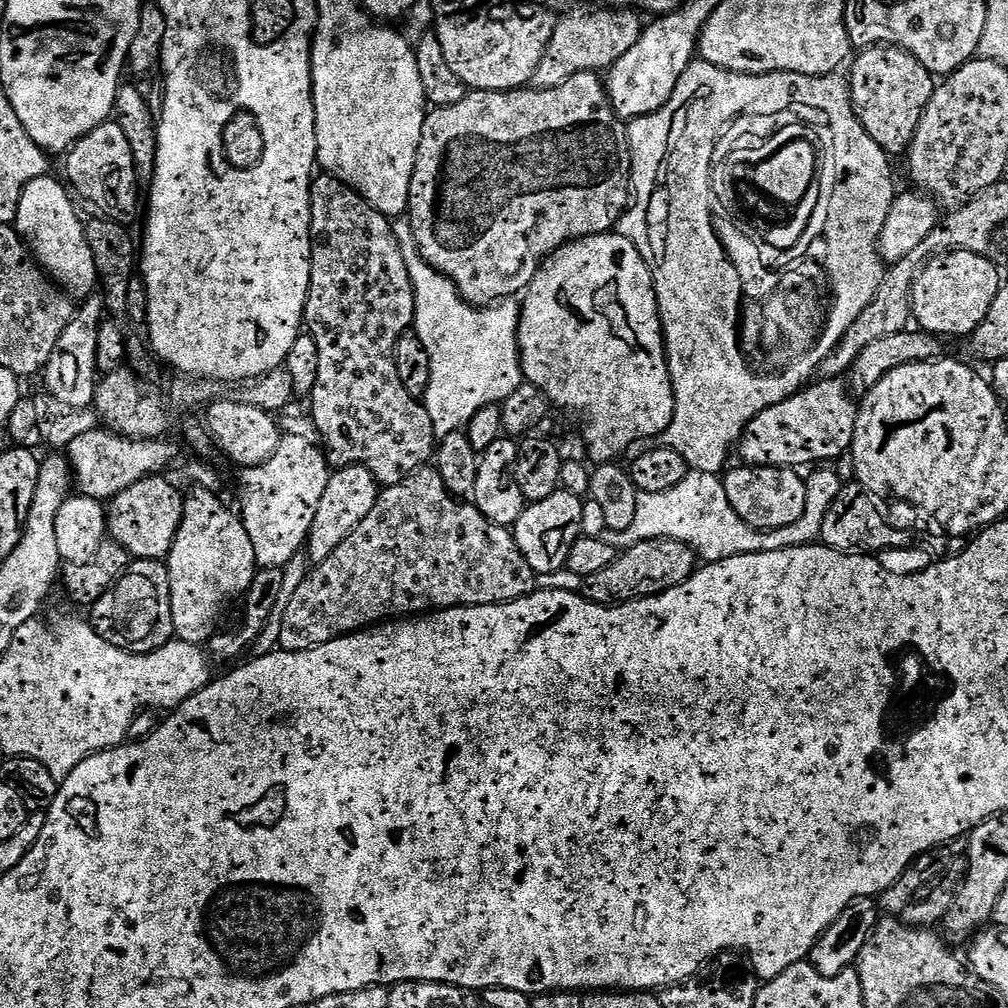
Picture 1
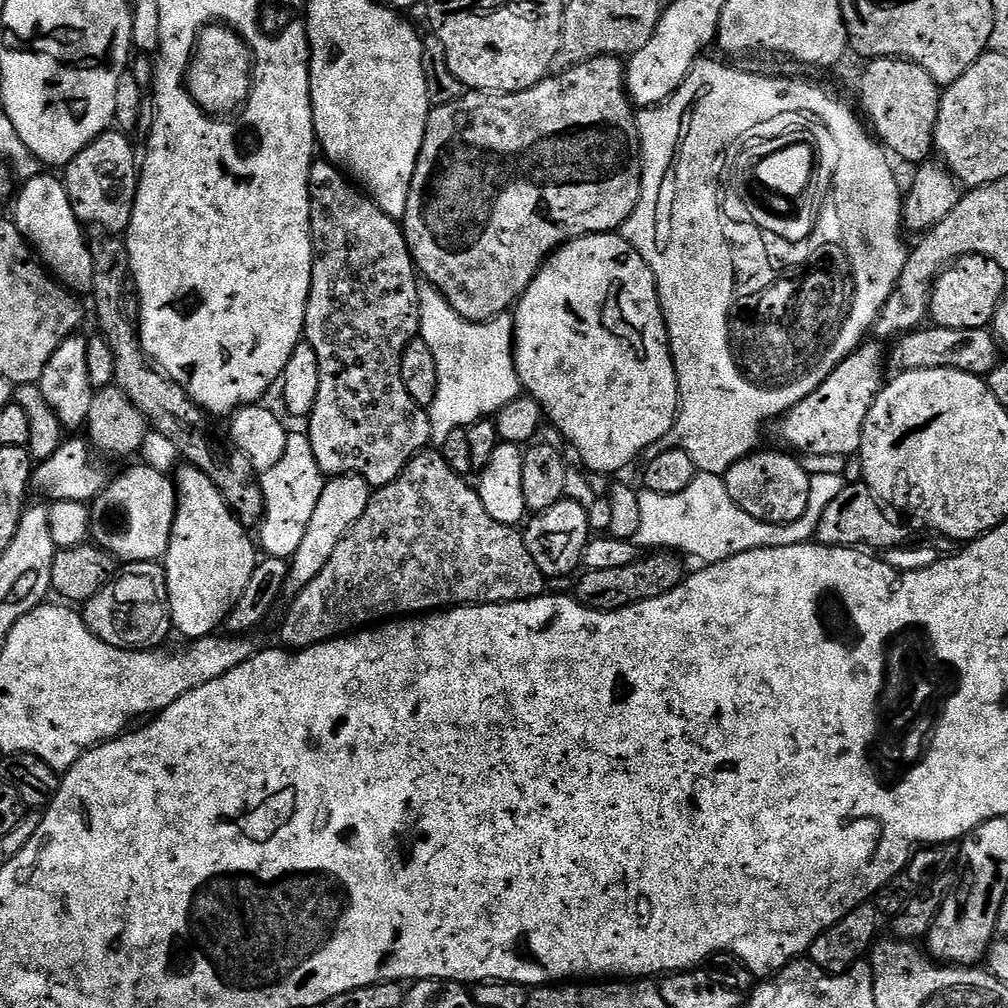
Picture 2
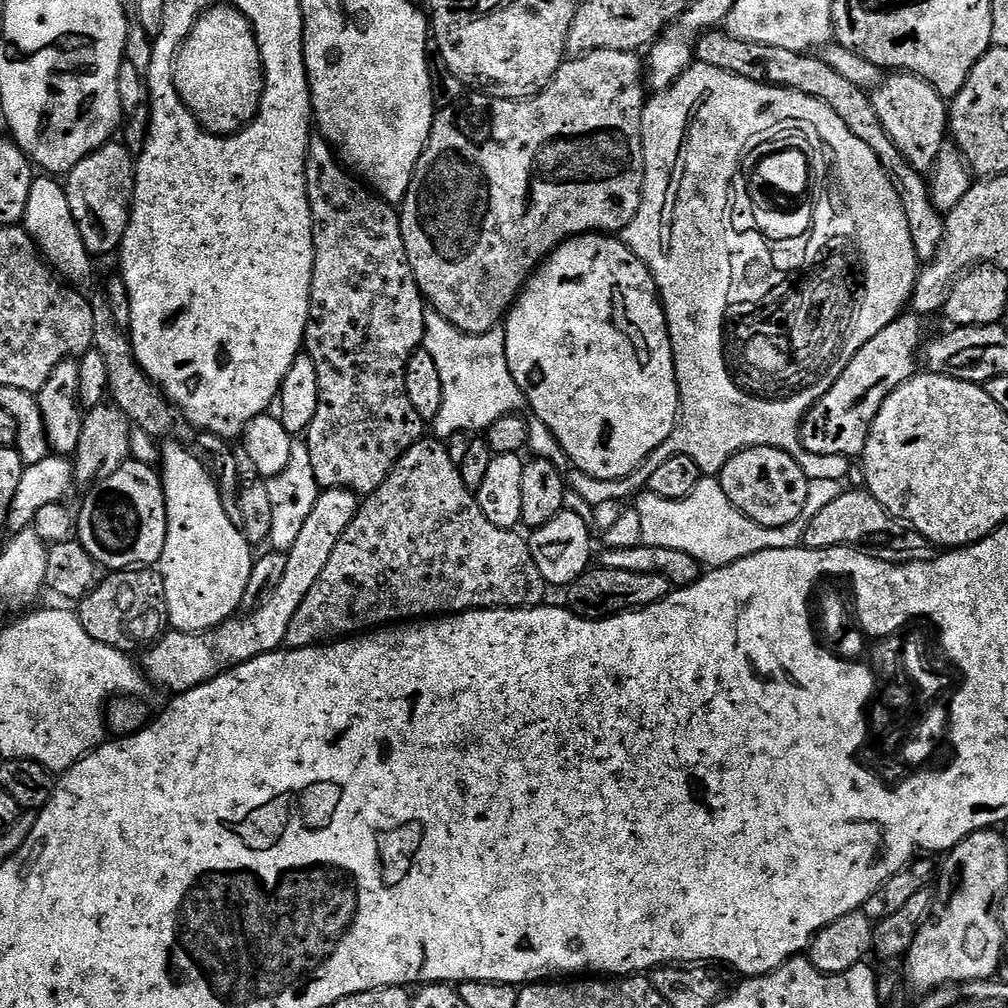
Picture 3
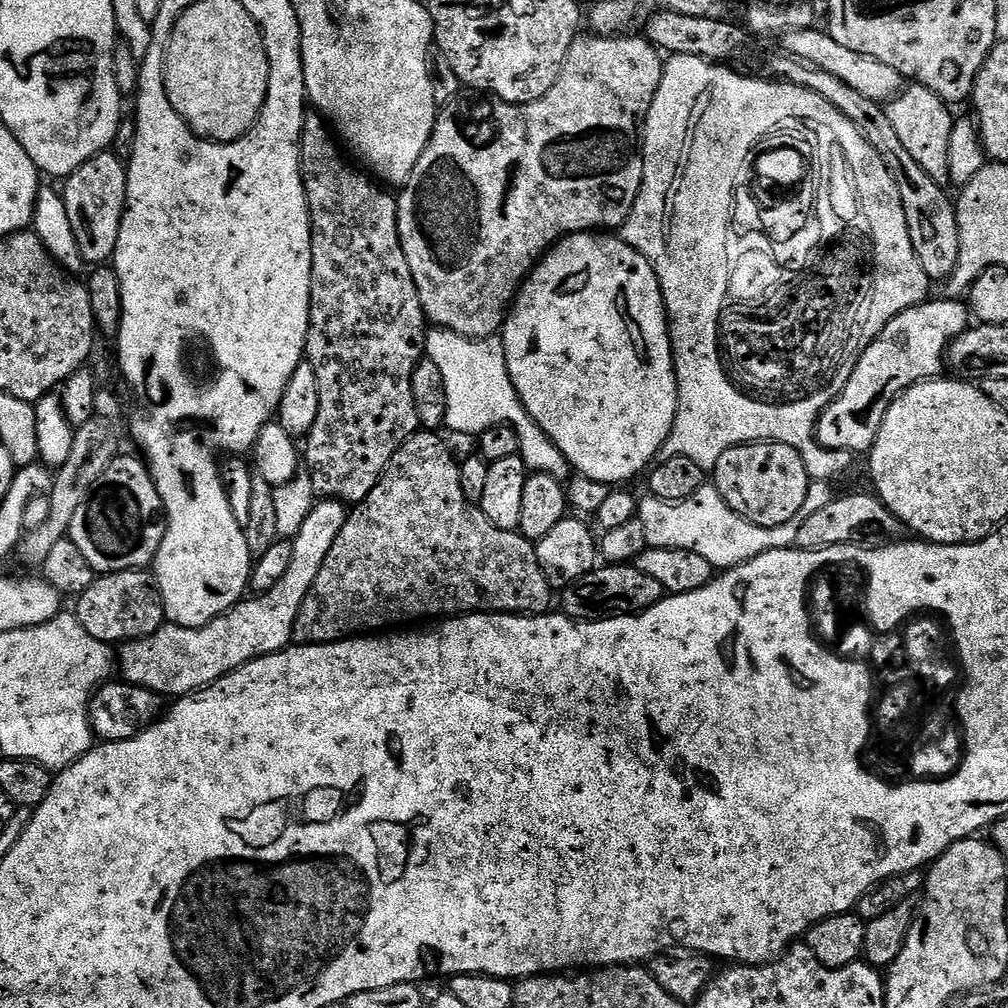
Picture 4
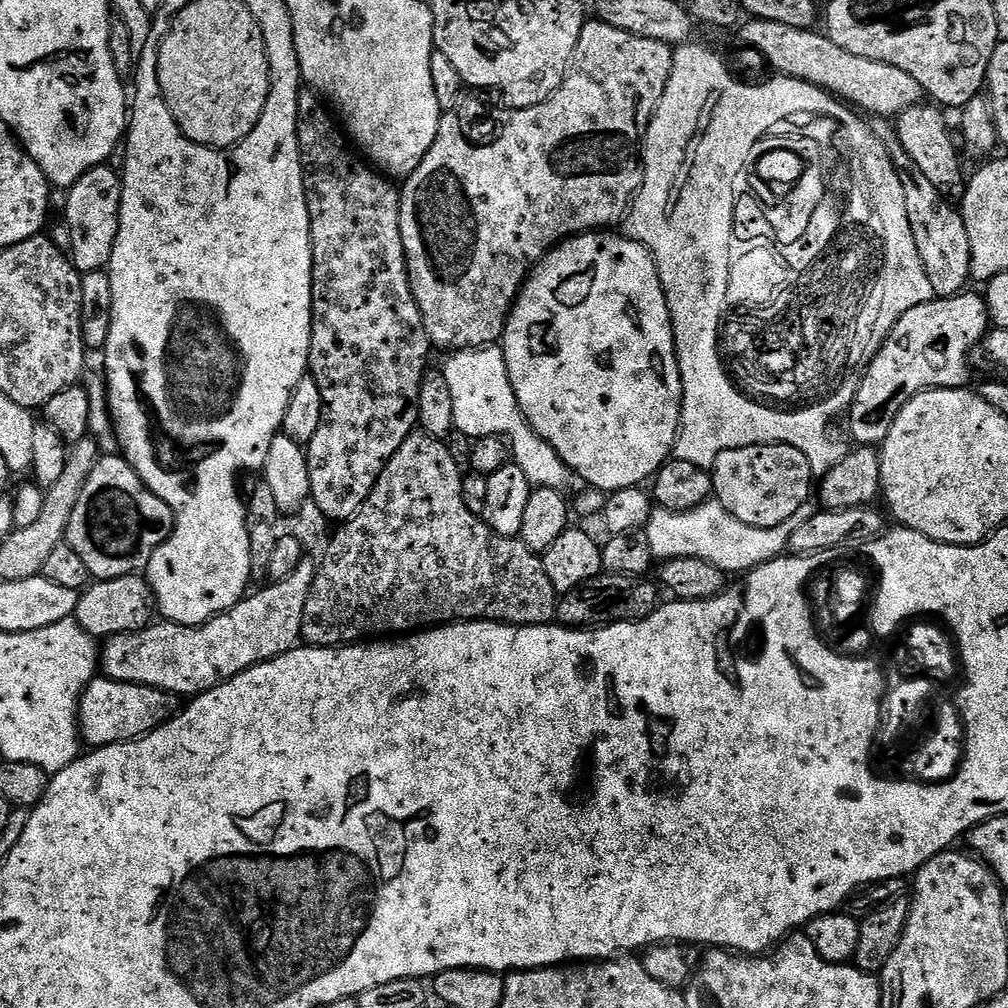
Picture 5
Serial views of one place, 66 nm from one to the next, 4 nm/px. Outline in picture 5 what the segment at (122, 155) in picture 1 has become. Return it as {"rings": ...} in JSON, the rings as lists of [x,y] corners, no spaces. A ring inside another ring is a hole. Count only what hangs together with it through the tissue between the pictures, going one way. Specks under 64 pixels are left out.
{"rings":[[[101,166],[89,170],[66,192],[68,201],[64,204],[64,220],[68,223],[67,247],[70,249],[72,264],[81,274],[105,271],[114,254],[124,182],[121,173],[110,167]]]}

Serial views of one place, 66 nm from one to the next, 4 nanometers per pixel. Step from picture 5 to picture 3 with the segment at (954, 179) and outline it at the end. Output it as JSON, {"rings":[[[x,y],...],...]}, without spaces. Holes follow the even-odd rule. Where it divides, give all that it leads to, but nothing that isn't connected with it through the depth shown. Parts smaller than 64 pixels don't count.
{"rings":[[[896,72],[888,74],[880,81],[880,85],[871,93],[872,105],[886,130],[890,134],[890,142],[898,146],[902,158],[914,166],[922,174],[931,173],[934,162],[938,158],[938,150],[946,143],[950,136],[948,127],[948,109],[945,97],[930,86],[922,78],[910,72]]]}

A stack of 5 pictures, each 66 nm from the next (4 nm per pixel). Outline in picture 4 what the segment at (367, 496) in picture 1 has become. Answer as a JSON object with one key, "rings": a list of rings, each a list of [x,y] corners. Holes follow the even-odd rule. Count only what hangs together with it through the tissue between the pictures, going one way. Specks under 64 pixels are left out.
{"rings":[[[321,499],[316,502],[296,536],[291,537],[294,558],[274,590],[252,598],[256,600],[241,599],[229,612],[223,612],[204,628],[183,628],[165,622],[150,638],[119,645],[118,672],[124,675],[121,677],[127,683],[149,688],[161,698],[179,698],[190,696],[201,688],[209,688],[251,660],[283,652],[293,643],[292,631],[298,610],[302,610],[302,602],[306,602],[306,594],[310,594],[310,586],[314,586],[314,578],[318,578],[318,570],[322,570],[326,554],[330,554],[334,538],[342,534],[348,514],[349,509],[339,500]]]}

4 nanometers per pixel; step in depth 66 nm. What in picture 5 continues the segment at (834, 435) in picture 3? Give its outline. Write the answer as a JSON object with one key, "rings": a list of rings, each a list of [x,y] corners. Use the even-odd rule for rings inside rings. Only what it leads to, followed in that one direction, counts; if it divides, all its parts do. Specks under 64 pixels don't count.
{"rings":[[[965,290],[957,296],[941,296],[930,302],[922,302],[922,306],[914,306],[914,310],[906,310],[902,318],[890,330],[881,348],[876,349],[876,356],[864,369],[856,386],[852,405],[846,413],[848,432],[860,446],[879,446],[884,443],[890,426],[894,426],[894,418],[920,392],[928,392],[931,388],[963,388],[968,380],[968,355],[977,351],[978,345],[990,331],[988,304],[978,291]]]}

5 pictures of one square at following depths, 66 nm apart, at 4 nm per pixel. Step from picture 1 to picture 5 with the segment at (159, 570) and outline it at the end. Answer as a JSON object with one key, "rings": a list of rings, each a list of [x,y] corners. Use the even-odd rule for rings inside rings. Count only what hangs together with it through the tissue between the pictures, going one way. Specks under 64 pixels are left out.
{"rings":[[[137,574],[89,583],[88,587],[80,592],[74,619],[78,626],[82,626],[82,630],[86,630],[86,634],[93,638],[107,638],[142,631],[153,623],[157,612],[156,595],[152,592],[147,579]]]}

